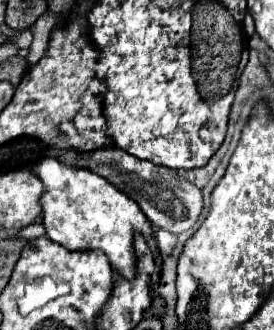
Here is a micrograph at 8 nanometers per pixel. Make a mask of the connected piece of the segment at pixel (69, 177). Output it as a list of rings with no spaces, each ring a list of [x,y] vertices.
[[[44,157],[34,173],[44,183],[42,205],[42,225],[46,227],[46,235],[64,245],[70,251],[104,251],[112,263],[112,267],[126,279],[132,279],[136,273],[136,255],[134,255],[134,233],[142,233],[152,247],[158,267],[162,265],[160,251],[156,247],[156,235],[148,217],[140,211],[138,203],[120,193],[112,183],[104,177],[76,167],[60,163],[56,157]]]

